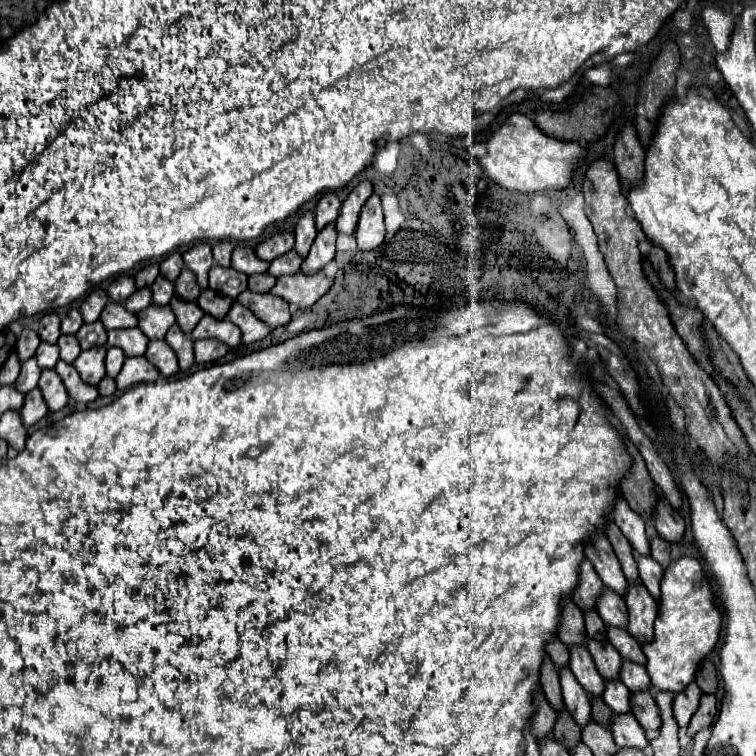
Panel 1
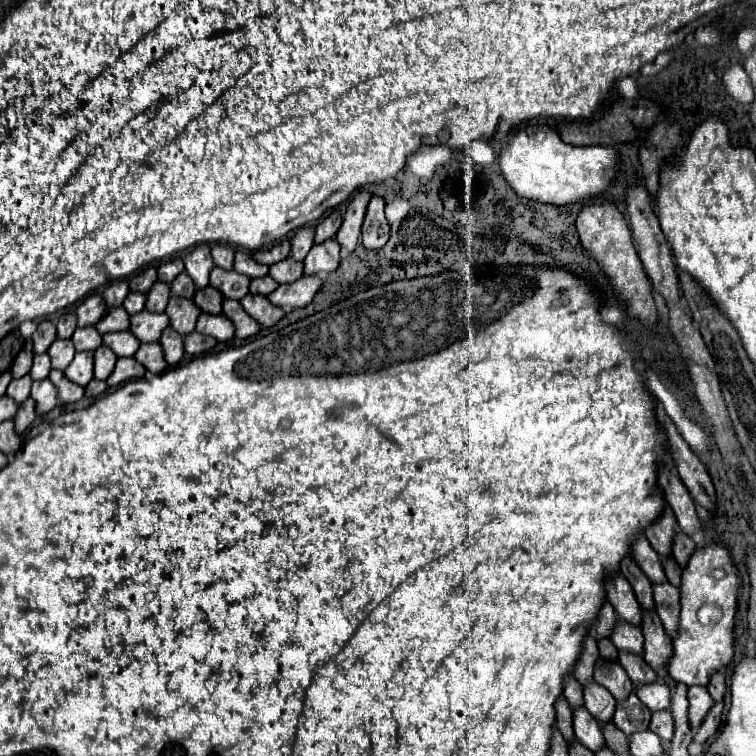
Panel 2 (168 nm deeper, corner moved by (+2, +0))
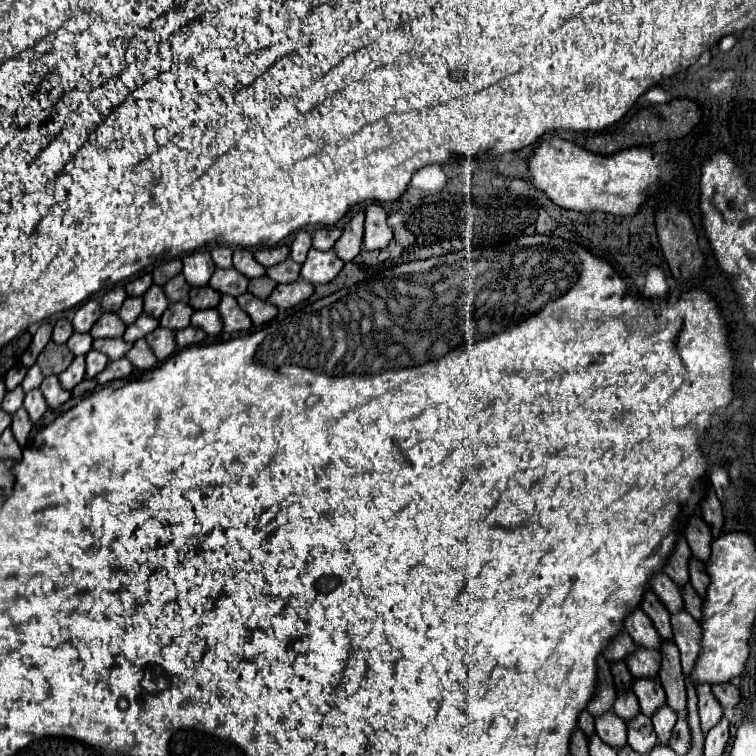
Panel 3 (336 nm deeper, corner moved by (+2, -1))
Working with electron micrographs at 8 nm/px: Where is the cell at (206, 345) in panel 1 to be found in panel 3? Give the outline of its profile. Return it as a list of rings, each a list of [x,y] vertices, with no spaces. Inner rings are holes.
[[[183,328],[183,330],[177,330],[175,332],[175,342],[177,342],[177,348],[187,348],[187,346],[193,346],[193,344],[201,344],[205,338],[205,332],[199,330],[199,328]]]

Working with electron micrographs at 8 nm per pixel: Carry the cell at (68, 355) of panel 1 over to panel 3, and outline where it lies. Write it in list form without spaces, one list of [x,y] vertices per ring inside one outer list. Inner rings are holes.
[[[49,342],[43,352],[39,354],[39,368],[43,372],[43,376],[57,376],[61,374],[71,362],[73,362],[73,354],[69,352],[69,348],[65,344],[55,344],[55,342]]]

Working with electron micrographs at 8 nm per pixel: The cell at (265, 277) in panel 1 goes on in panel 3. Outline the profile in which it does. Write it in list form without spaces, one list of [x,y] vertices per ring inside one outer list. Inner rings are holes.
[[[267,276],[249,280],[249,292],[255,294],[255,296],[259,296],[259,298],[269,298],[269,294],[273,292],[273,288],[275,288],[275,282],[271,278],[267,278]]]

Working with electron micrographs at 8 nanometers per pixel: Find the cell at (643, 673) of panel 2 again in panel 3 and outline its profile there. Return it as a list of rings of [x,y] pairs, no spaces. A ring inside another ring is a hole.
[[[633,680],[633,692],[639,698],[641,704],[641,712],[645,716],[653,716],[663,704],[665,704],[665,690],[659,684],[659,680]]]

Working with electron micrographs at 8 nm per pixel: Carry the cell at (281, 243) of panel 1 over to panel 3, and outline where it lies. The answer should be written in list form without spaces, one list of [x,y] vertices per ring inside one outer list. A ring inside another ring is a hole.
[[[277,246],[277,248],[271,248],[271,250],[255,250],[253,254],[255,254],[259,264],[269,268],[269,266],[275,266],[275,264],[283,262],[289,256],[289,248],[287,246]]]

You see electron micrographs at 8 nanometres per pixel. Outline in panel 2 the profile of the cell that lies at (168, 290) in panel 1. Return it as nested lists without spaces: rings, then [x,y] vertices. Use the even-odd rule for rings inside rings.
[[[157,281],[157,283],[151,287],[151,291],[147,293],[147,305],[145,305],[145,309],[151,311],[151,313],[163,313],[165,307],[167,307],[169,295],[171,295],[169,285]]]

